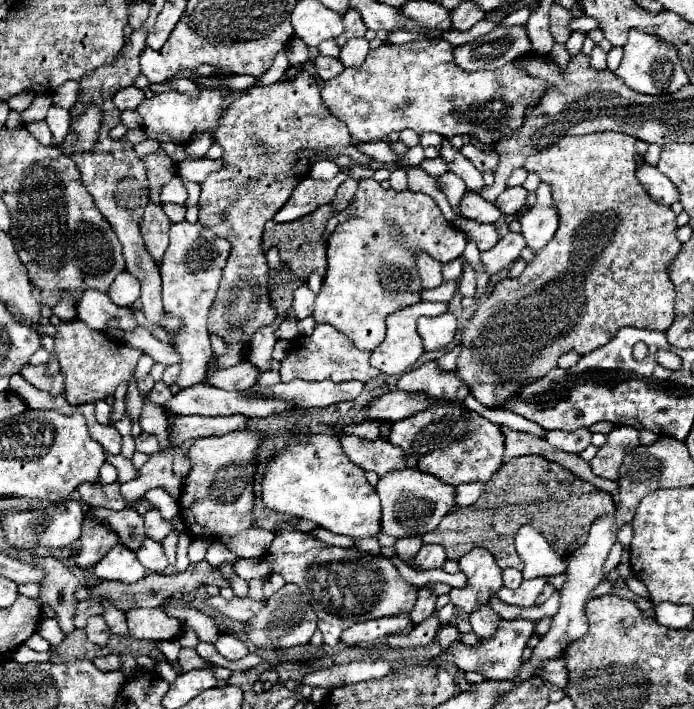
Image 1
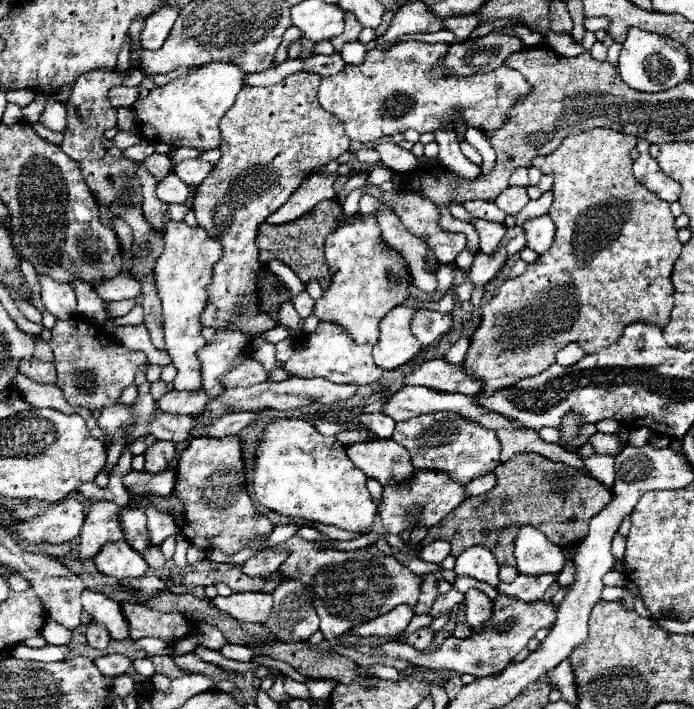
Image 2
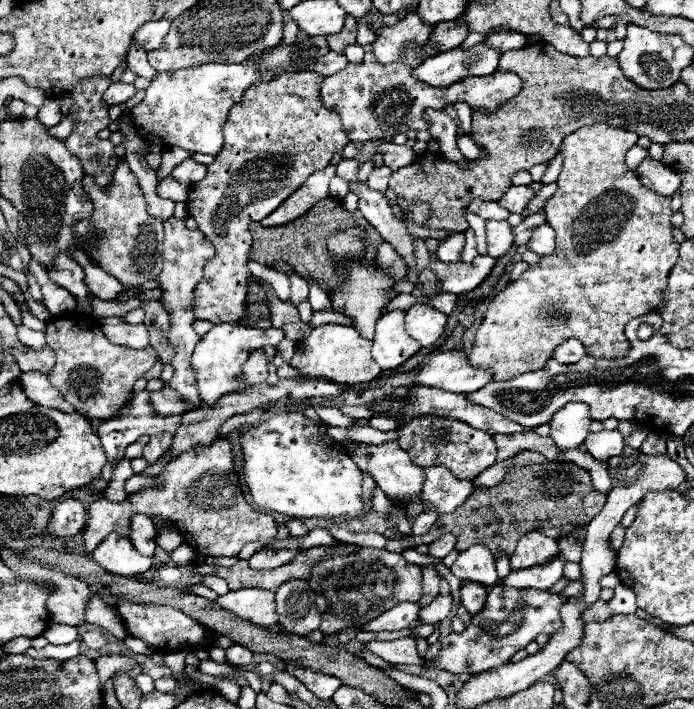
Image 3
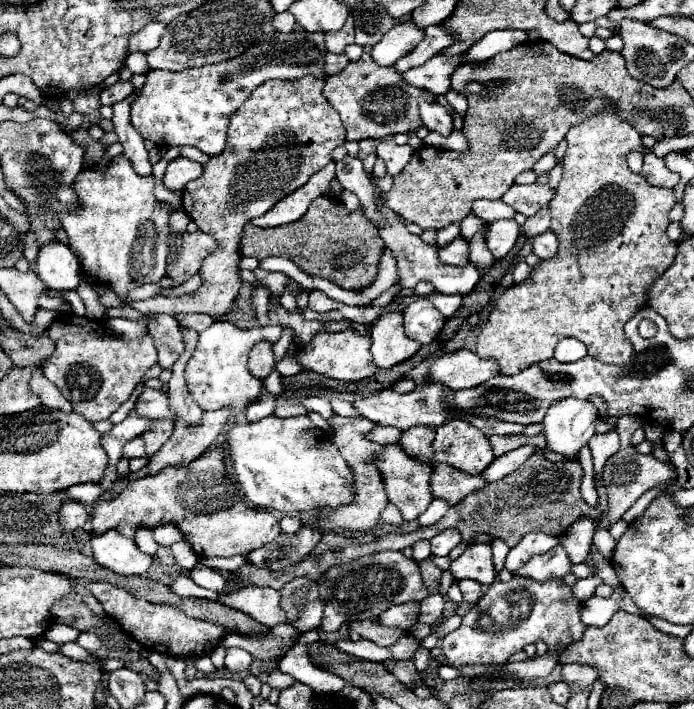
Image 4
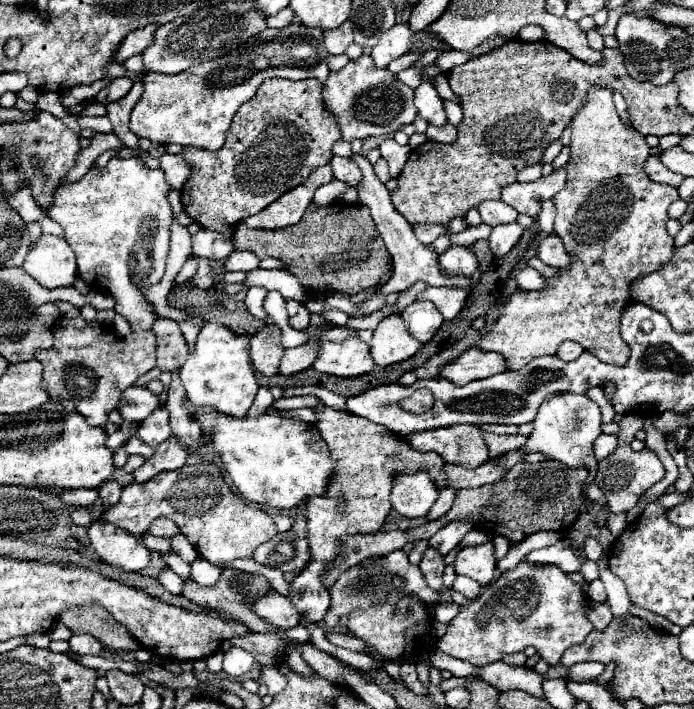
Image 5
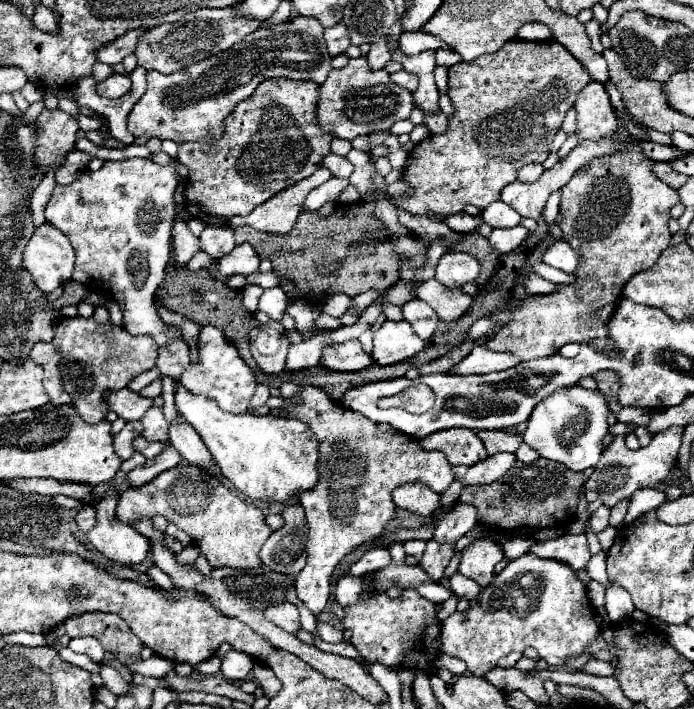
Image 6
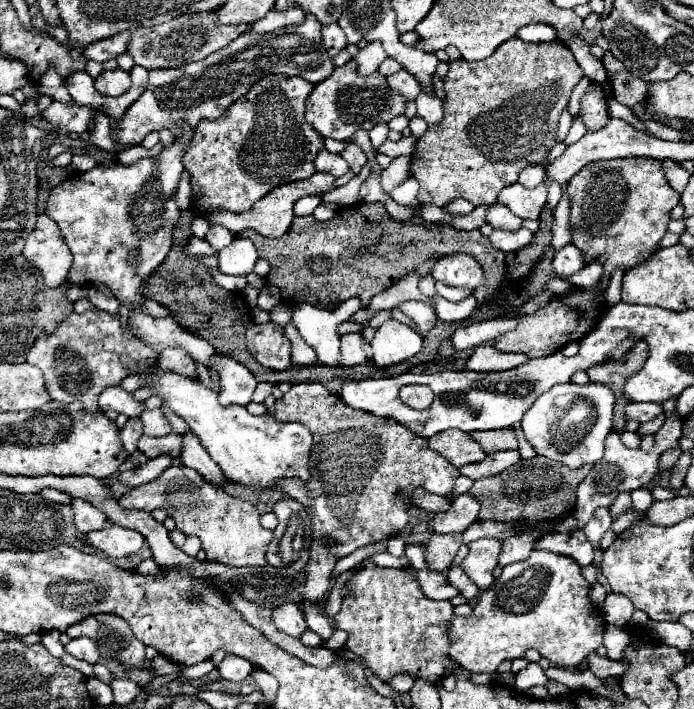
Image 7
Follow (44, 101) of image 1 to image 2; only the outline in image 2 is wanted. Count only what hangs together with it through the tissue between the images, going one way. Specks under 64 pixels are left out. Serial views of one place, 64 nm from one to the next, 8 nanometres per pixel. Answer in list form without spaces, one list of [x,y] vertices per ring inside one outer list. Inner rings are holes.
[[[38,94],[38,96],[34,98],[34,102],[32,102],[32,104],[28,104],[26,108],[22,108],[22,118],[24,118],[24,122],[28,122],[28,124],[38,122],[38,120],[40,120],[40,116],[42,116],[42,112],[44,112],[46,100],[48,100],[48,96],[46,96],[46,94]]]

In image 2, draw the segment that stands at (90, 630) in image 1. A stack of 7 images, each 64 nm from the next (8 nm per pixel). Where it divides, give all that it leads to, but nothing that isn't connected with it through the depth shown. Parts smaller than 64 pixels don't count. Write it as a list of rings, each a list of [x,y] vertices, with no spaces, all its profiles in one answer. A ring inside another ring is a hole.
[[[90,622],[88,624],[88,630],[86,630],[86,638],[88,638],[88,644],[92,646],[92,648],[106,648],[106,644],[108,644],[108,640],[110,640],[110,634],[108,634],[108,630],[104,628],[104,624],[100,624],[100,622]]]

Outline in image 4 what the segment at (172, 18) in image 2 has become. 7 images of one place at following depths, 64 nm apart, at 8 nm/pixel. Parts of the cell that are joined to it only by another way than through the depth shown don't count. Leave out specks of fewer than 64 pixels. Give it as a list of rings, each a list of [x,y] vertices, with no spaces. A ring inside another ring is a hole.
[[[150,22],[146,24],[140,32],[132,34],[130,36],[130,48],[128,52],[136,52],[136,50],[142,50],[142,52],[150,52],[158,46],[162,34],[166,32],[166,24],[162,22]]]

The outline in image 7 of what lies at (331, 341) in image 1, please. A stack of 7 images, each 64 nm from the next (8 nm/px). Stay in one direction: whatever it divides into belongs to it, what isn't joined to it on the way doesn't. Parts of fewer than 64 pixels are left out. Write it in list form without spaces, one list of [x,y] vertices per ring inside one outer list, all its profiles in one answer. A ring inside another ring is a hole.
[[[344,334],[340,346],[340,366],[360,366],[366,364],[366,352],[362,350],[362,336],[360,334]]]

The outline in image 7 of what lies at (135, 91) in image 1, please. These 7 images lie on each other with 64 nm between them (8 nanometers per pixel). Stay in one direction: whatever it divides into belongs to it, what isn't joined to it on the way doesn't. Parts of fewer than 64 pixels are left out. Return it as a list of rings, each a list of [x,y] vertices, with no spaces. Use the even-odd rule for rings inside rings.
[[[106,70],[96,80],[96,90],[104,96],[120,96],[130,88],[130,74],[124,70]]]

